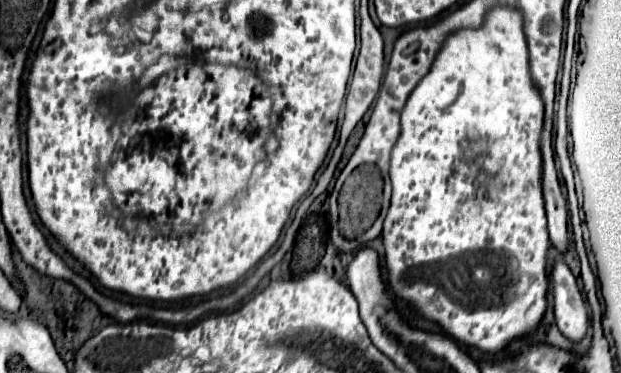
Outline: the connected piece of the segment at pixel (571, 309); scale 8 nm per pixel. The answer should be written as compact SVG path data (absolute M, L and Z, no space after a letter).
M558 259L552 265L552 295L558 329L572 341L580 341L588 329L588 311L570 267Z

